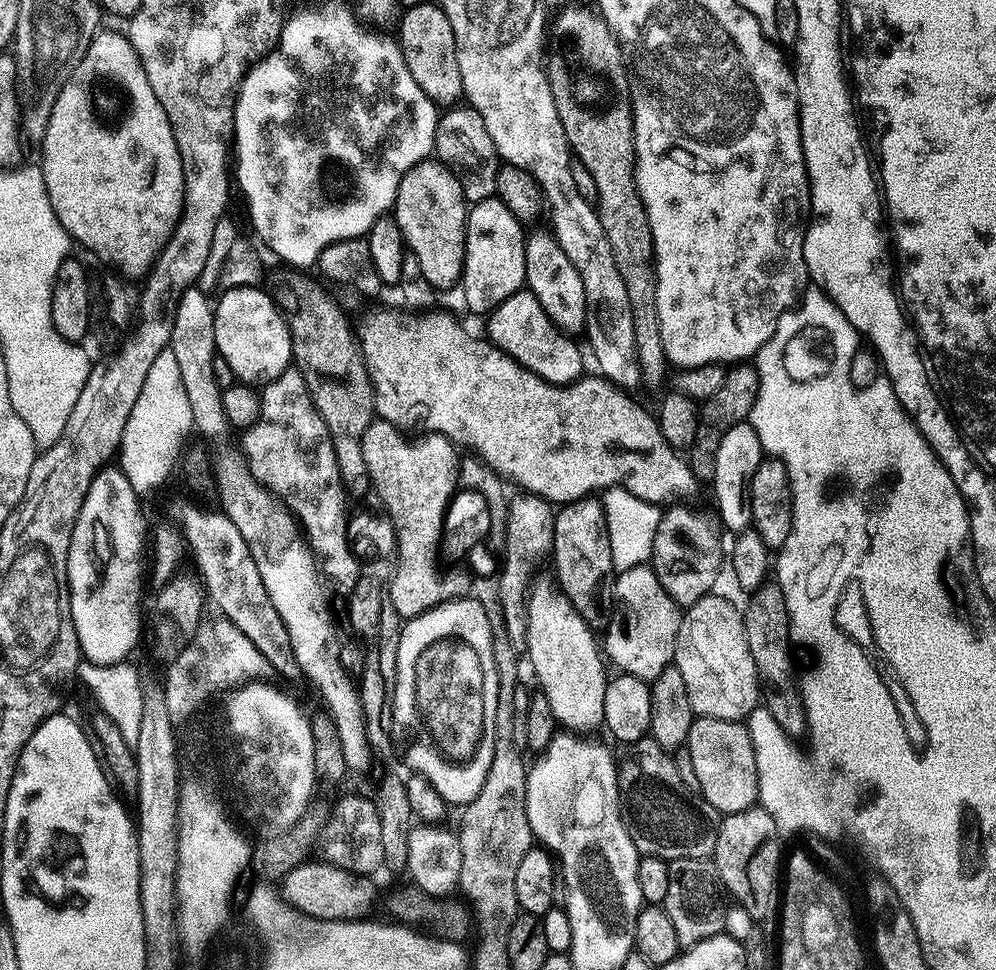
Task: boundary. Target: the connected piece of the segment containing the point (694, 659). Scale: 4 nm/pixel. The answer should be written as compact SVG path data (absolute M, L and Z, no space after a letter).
M716 595L698 598L681 615L674 667L686 681L695 717L743 721L761 703L760 676L746 642L743 611L726 597Z

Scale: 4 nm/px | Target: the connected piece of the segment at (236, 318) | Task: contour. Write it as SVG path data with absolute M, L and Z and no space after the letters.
M260 286L221 291L214 304L214 342L223 367L232 371L239 383L263 386L277 380L293 363L292 335L276 301Z

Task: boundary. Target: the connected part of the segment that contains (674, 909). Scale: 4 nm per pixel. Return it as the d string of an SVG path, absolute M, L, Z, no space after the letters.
M682 858L671 861L670 887L666 889L666 898L663 907L666 914L670 914L670 926L674 926L676 941L681 949L693 948L698 942L708 940L712 936L724 932L724 923L729 905L726 901L726 892L716 875L716 865L711 859Z

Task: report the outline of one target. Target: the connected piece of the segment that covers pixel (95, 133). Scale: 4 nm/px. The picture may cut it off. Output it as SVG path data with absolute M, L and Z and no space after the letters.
M97 31L96 37L90 42L82 62L70 74L70 78L62 86L58 94L58 102L54 102L54 110L50 114L50 122L46 126L46 134L42 141L44 147L44 181L46 182L46 194L50 198L50 206L58 218L58 222L68 235L72 237L77 245L80 244L88 252L93 252L100 260L105 260L108 264L113 264L117 268L117 273L125 277L143 277L148 269L152 267L157 256L160 255L164 243L168 241L172 233L173 226L176 225L179 212L184 205L184 171L182 170L182 158L178 154L176 139L172 133L172 124L166 118L166 110L162 110L162 102L158 102L158 94L150 90L150 82L146 78L146 70L134 50L130 46L127 35L120 32Z

